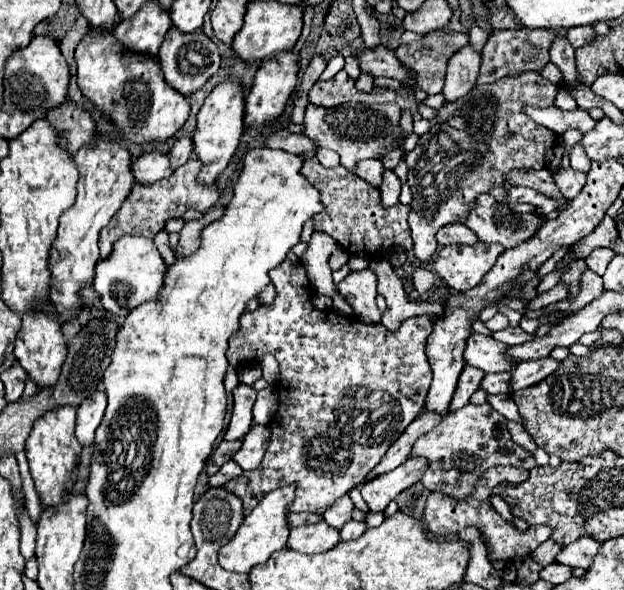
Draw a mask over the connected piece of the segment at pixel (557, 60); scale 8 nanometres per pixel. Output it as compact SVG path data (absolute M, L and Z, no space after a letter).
M557 34L557 40L553 40L553 48L549 48L551 62L561 68L563 82L573 84L577 80L575 72L575 48L565 40L565 34Z

